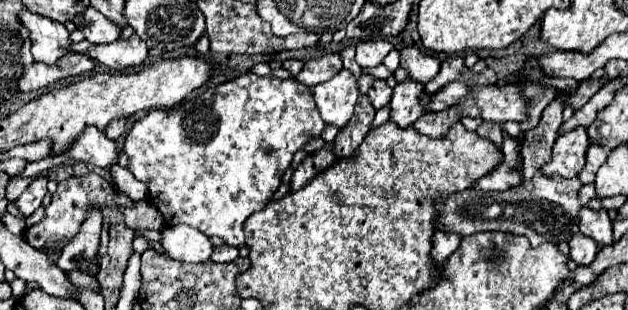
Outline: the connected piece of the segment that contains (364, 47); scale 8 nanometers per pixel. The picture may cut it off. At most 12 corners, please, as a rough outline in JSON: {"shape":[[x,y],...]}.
{"shape":[[359,41],[357,63],[361,67],[377,67],[385,55],[393,51],[393,43]]}

